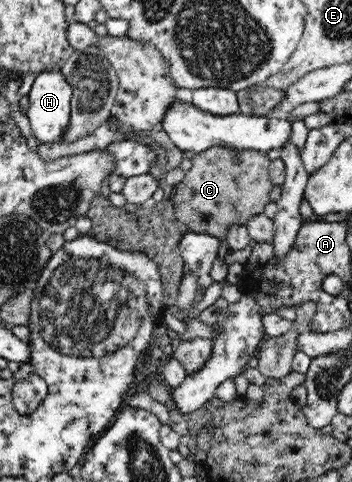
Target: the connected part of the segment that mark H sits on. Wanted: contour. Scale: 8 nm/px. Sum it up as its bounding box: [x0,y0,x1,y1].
[26,71,72,143]

